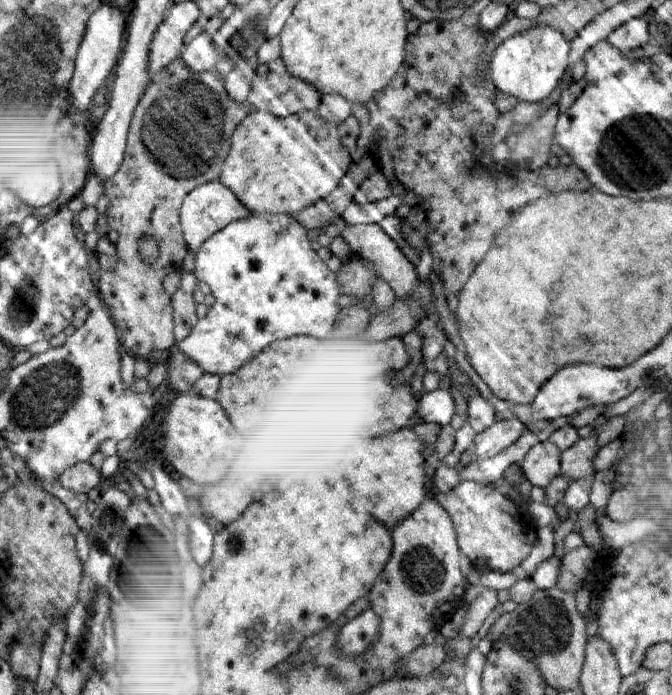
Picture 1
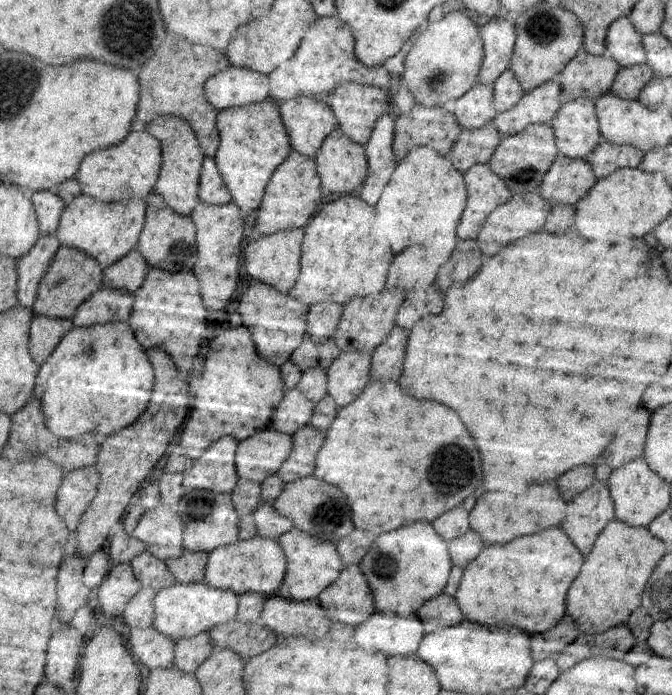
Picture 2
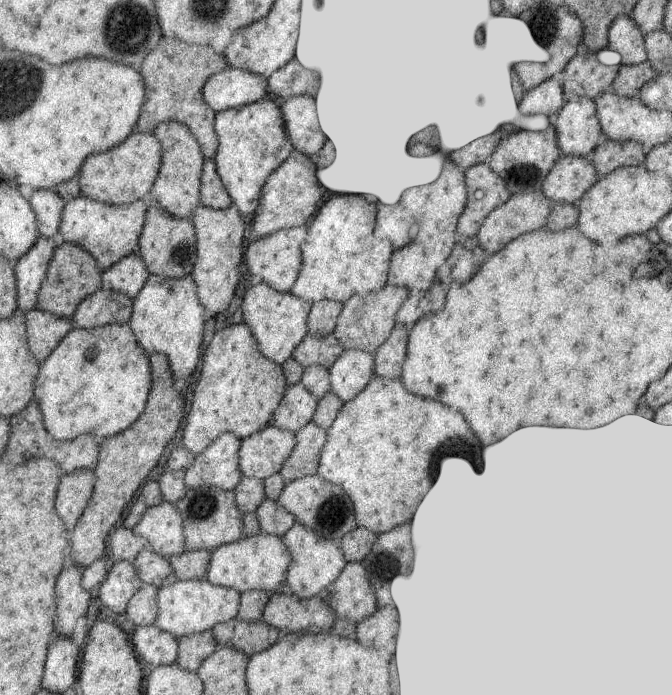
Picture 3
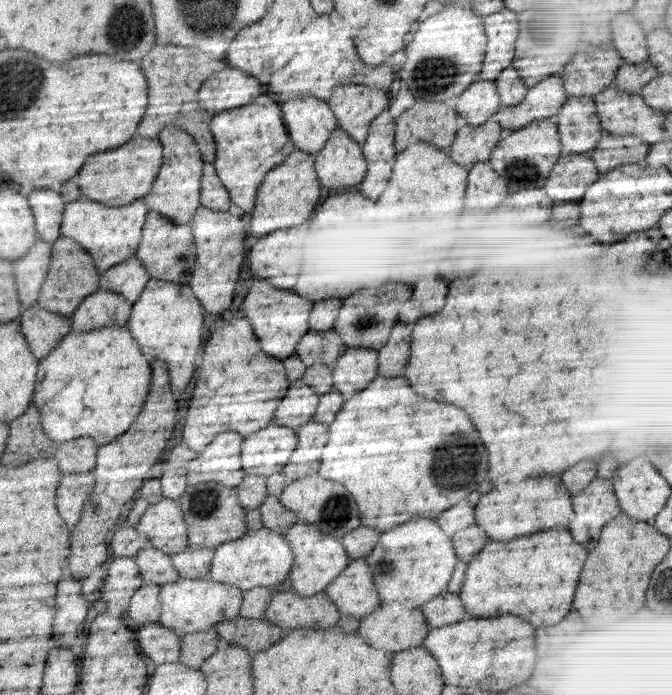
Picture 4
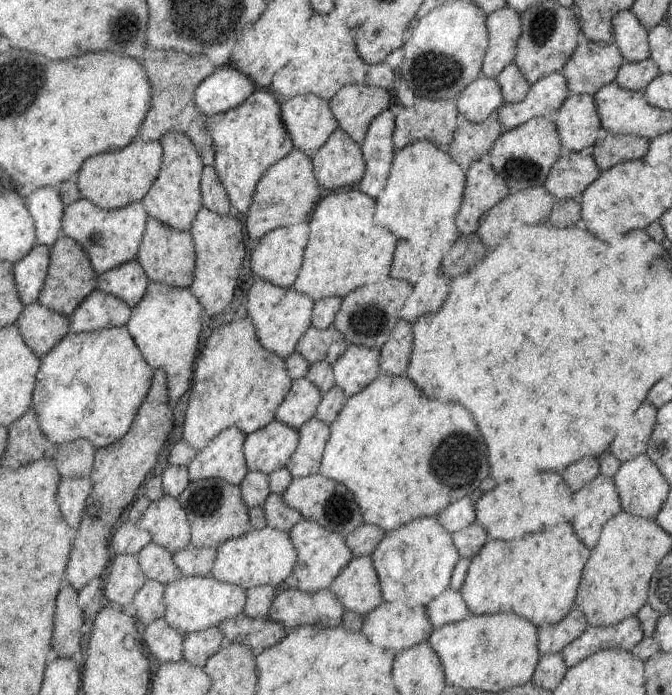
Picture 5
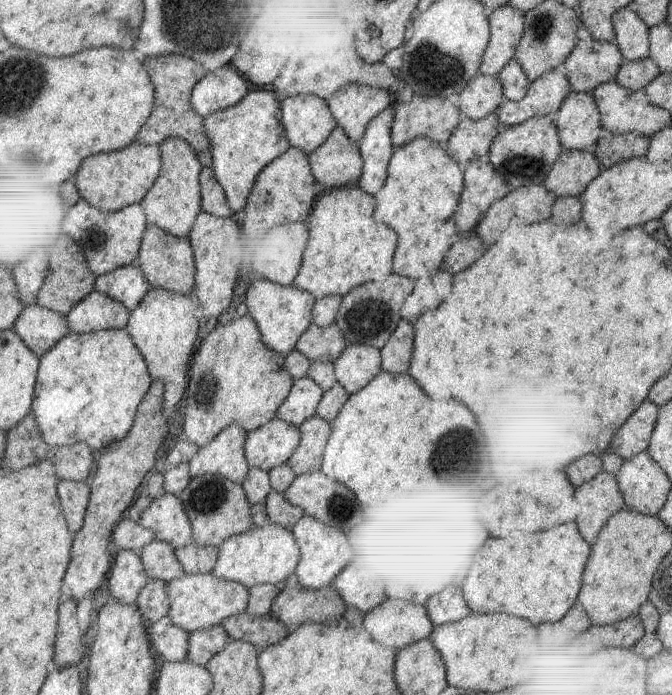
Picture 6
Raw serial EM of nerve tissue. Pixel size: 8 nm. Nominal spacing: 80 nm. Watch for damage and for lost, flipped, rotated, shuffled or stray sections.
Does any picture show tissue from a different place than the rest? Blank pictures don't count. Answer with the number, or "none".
1

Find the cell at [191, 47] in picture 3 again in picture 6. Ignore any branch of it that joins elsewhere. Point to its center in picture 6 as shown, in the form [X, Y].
[174, 76]

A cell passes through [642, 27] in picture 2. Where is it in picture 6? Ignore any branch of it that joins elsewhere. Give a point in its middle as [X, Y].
[651, 2]

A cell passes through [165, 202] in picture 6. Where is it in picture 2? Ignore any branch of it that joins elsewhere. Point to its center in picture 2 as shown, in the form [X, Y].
[179, 184]

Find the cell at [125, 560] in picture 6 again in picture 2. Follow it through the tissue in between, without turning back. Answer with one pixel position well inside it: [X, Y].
[123, 584]

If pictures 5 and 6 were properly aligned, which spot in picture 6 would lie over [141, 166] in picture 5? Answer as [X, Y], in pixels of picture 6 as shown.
[141, 166]

